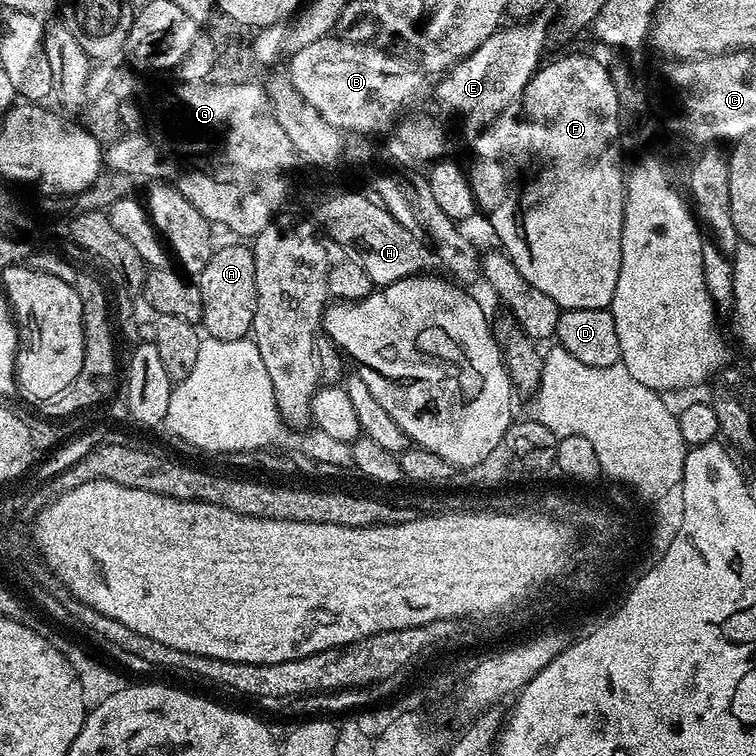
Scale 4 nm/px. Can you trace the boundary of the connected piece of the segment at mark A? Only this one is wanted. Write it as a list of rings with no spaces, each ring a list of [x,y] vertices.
[[[236,243],[240,244],[217,247],[210,262],[206,262],[206,270],[202,270],[198,277],[202,300],[199,323],[205,328],[203,331],[214,340],[243,340],[251,333],[254,322],[254,254],[247,243]]]

